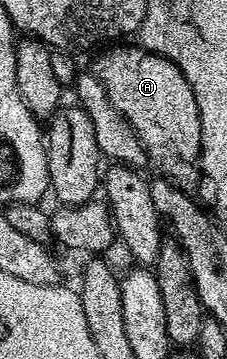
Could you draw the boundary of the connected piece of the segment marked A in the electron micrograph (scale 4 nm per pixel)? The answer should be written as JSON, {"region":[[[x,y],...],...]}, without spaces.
{"region":[[[113,45],[106,48],[103,55],[99,56],[91,66],[95,78],[105,87],[106,95],[113,107],[133,127],[141,143],[147,150],[148,162],[160,169],[158,171],[181,192],[194,194],[194,189],[201,182],[199,158],[204,152],[201,141],[201,123],[197,115],[197,101],[193,96],[193,89],[188,80],[181,74],[180,69],[171,61],[155,53],[151,53],[140,46],[121,47]]]}

